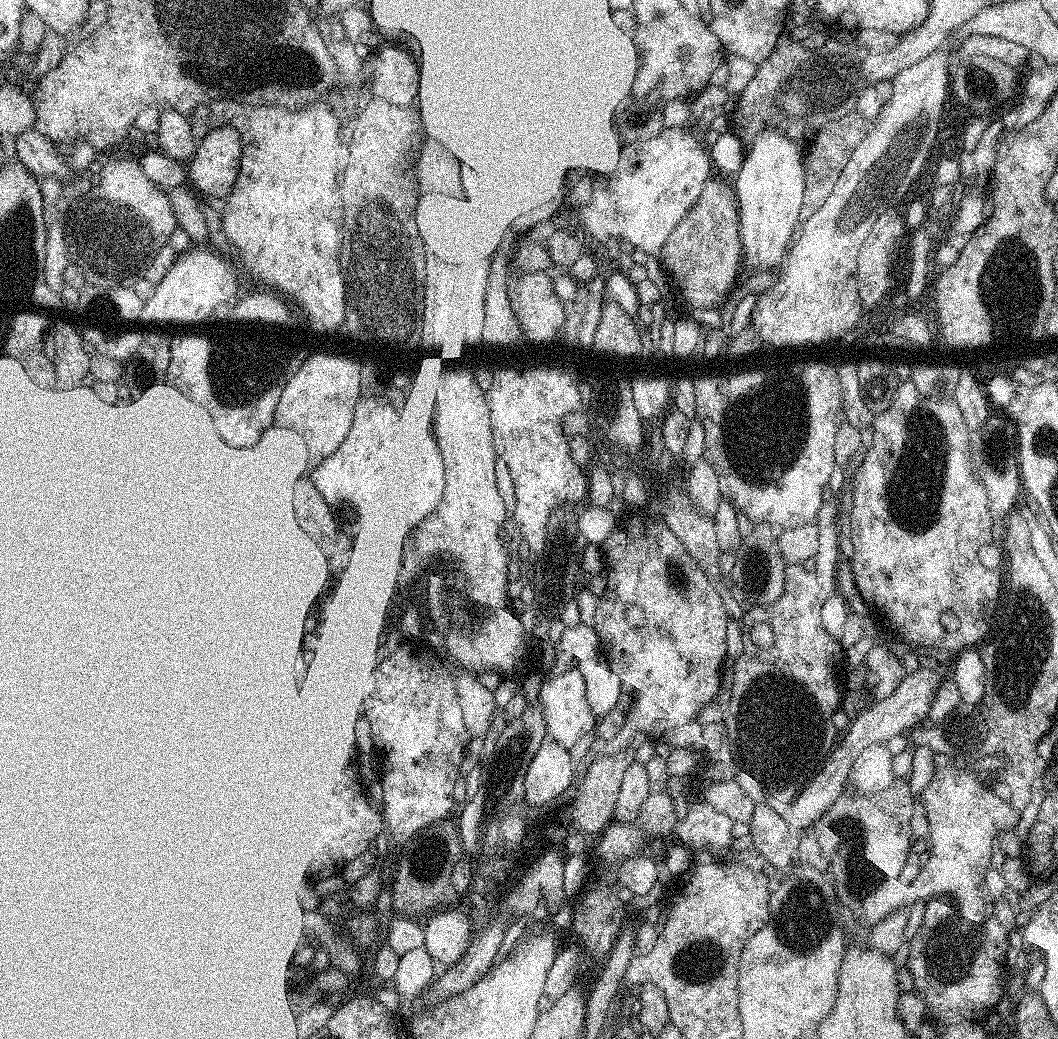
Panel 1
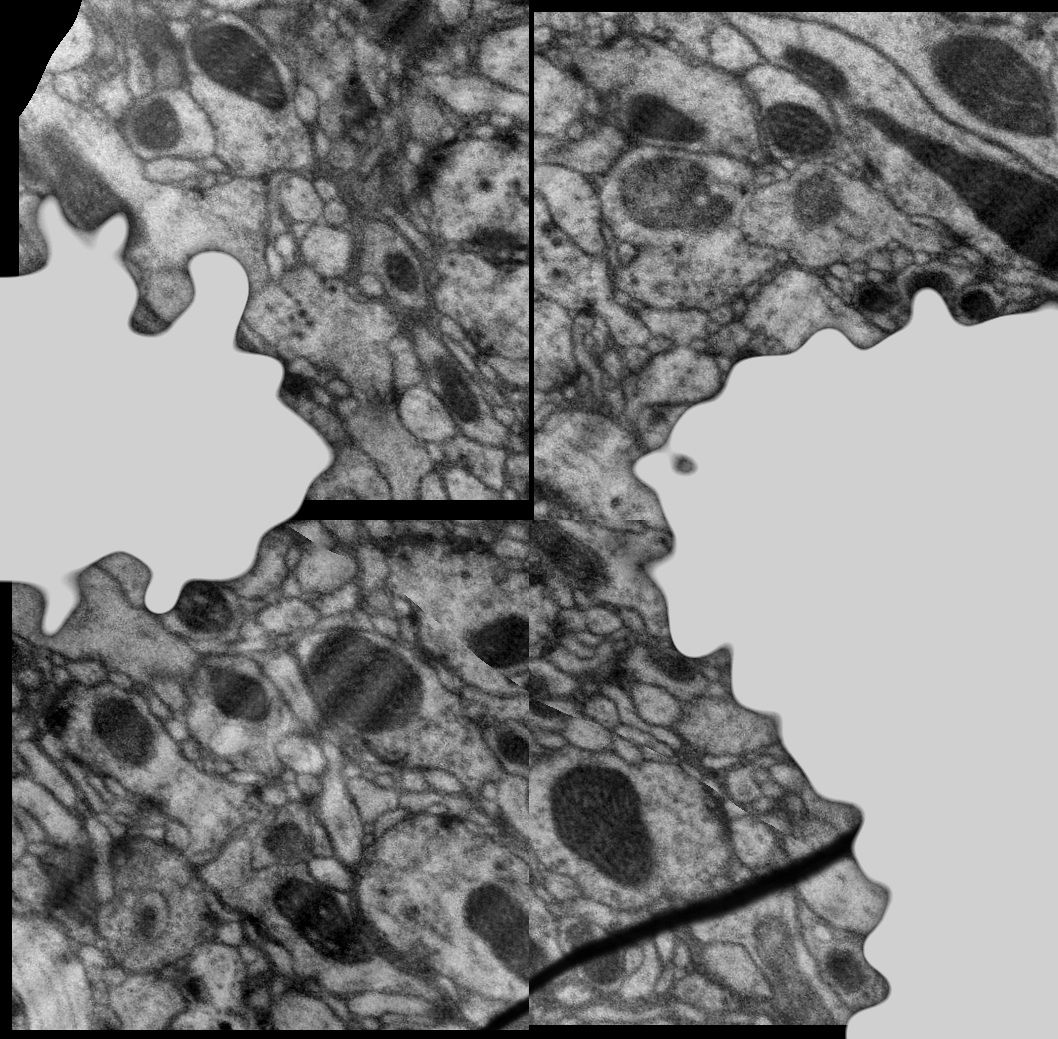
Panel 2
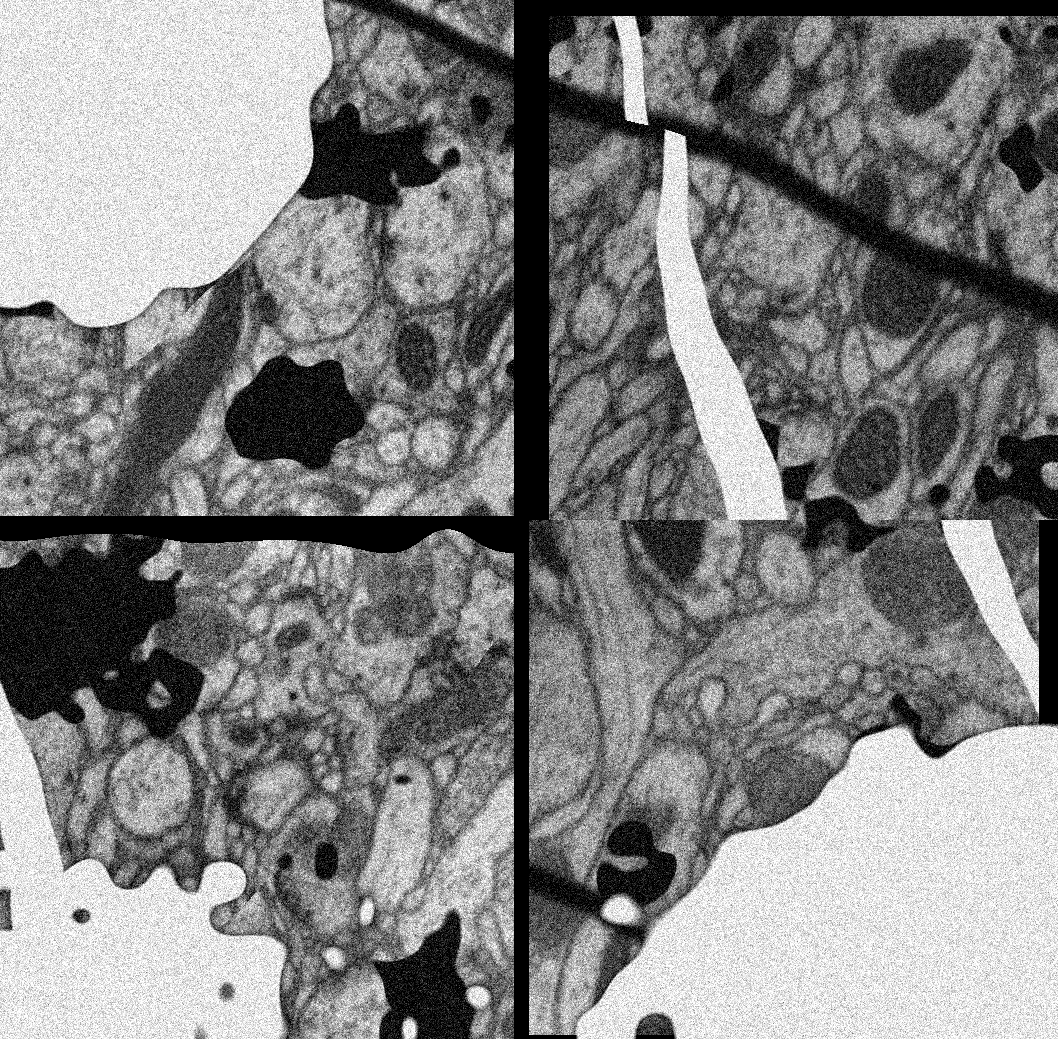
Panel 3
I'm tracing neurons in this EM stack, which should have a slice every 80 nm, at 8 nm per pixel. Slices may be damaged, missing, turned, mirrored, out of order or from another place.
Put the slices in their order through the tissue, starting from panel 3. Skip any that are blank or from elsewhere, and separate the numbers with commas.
3, 1, 2

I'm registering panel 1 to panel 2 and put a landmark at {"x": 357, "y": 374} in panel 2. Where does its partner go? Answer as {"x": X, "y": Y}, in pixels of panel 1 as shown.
{"x": 540, "y": 846}

